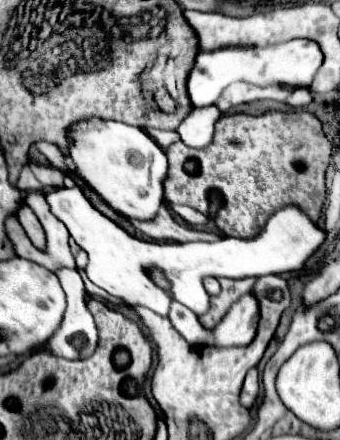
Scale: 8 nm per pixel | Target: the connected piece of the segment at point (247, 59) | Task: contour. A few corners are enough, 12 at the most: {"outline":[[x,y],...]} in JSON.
{"outline":[[311,39],[201,51],[187,89],[215,105],[235,81],[309,87],[323,53]]}

